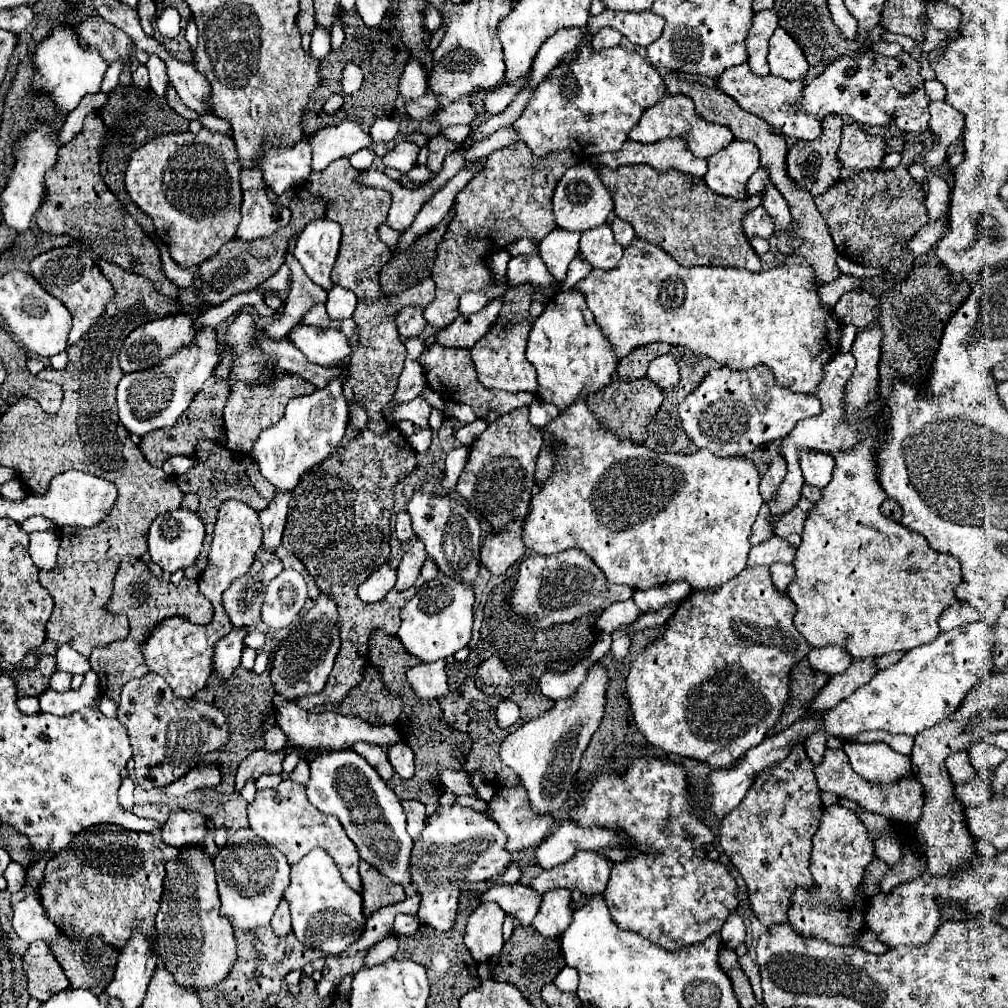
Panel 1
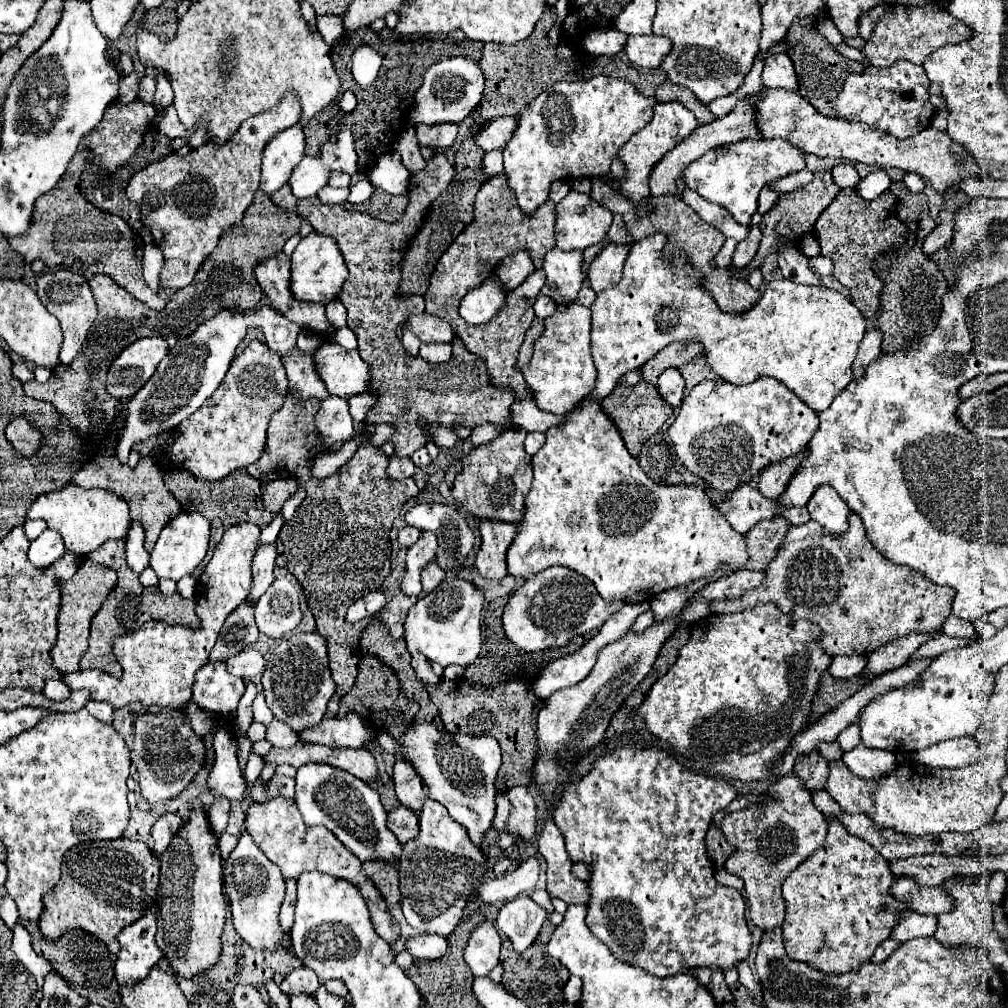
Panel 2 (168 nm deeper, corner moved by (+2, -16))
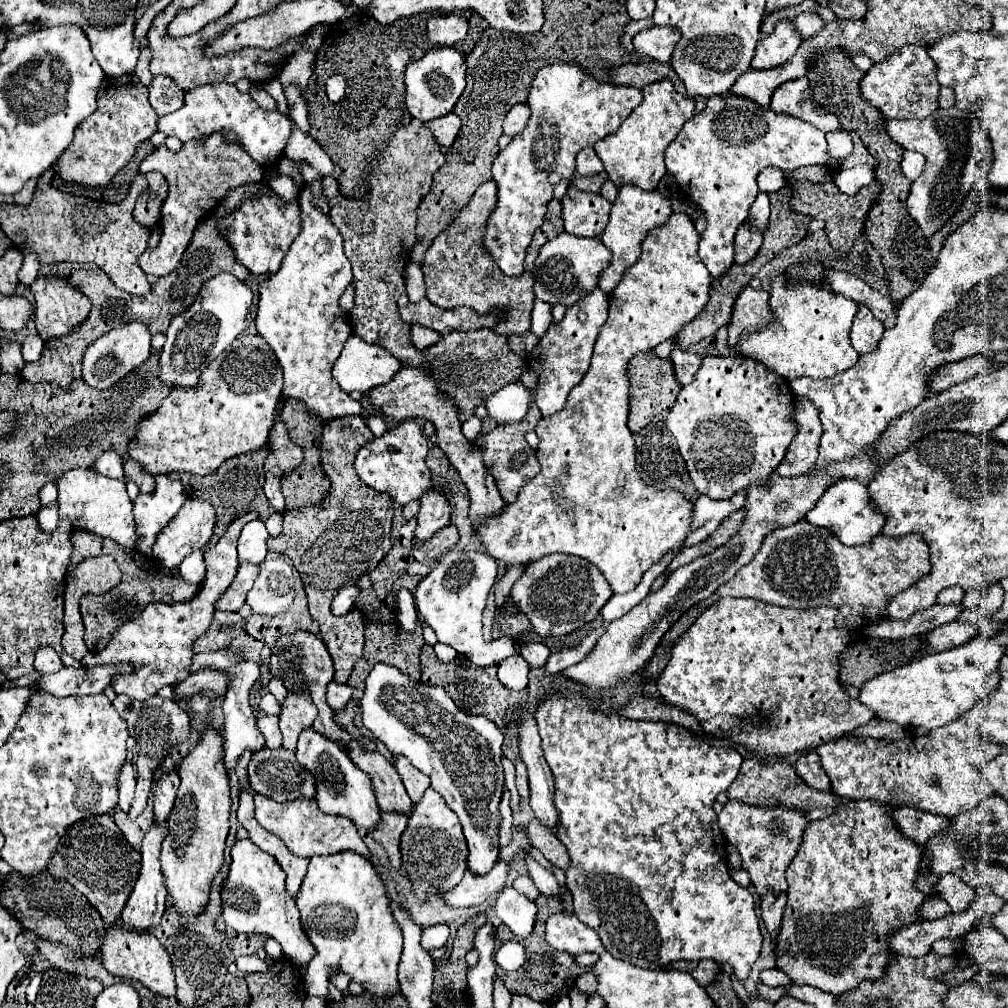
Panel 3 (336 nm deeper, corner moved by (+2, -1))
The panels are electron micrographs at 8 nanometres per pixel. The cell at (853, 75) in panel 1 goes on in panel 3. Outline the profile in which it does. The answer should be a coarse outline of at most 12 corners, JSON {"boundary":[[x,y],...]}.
{"boundary":[[927,49],[873,65],[863,97],[889,119],[925,119],[941,85]]}

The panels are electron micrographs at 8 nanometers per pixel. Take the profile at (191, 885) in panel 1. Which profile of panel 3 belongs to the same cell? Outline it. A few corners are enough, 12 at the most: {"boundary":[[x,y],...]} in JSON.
{"boundary":[[209,725],[179,765],[161,867],[195,917],[225,861],[231,787]]}

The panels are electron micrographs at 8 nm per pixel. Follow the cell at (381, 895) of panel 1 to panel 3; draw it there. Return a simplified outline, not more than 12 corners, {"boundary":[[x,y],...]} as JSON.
{"boundary":[[385,813],[375,825],[379,841],[399,871],[399,837],[407,827],[405,813]]}

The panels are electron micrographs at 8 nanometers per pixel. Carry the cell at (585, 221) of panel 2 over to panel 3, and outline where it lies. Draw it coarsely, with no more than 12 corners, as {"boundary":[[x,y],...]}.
{"boundary":[[567,189],[565,231],[599,237],[611,203],[599,193]]}

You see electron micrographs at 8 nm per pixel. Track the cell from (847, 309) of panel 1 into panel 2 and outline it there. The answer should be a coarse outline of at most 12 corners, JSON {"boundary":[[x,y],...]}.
{"boundary":[[845,188],[813,226],[833,276],[875,318],[877,258],[903,250],[909,226],[891,190]]}

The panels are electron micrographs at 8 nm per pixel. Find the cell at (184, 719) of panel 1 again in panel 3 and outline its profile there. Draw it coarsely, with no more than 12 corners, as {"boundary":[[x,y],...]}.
{"boundary":[[117,695],[135,737],[137,789],[129,817],[147,805],[153,771],[189,739],[189,715],[173,699]]}

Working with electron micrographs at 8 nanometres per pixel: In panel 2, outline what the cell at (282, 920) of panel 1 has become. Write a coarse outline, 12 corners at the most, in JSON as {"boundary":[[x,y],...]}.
{"boundary":[[287,880],[287,894],[279,912],[279,926],[293,926],[295,880]]}

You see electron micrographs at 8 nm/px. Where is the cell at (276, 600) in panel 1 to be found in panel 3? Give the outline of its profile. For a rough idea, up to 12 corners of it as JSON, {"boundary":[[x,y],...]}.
{"boundary":[[265,559],[247,593],[253,613],[277,615],[293,603],[293,567]]}

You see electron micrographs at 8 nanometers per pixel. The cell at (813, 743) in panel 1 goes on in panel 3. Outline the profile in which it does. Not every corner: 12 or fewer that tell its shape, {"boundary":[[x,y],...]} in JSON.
{"boundary":[[815,751],[797,761],[799,777],[817,791],[831,791]]}

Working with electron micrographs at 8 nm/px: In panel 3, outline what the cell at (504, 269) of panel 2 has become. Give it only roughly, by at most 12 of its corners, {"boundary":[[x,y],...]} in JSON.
{"boundary":[[573,65],[531,85],[531,121],[493,161],[483,249],[521,275],[581,149],[641,103]]}

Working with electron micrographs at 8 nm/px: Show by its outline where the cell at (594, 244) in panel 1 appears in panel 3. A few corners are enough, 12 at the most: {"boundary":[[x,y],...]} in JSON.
{"boundary":[[619,187],[601,235],[613,253],[599,279],[611,293],[641,257],[641,243],[671,217],[671,199]]}

